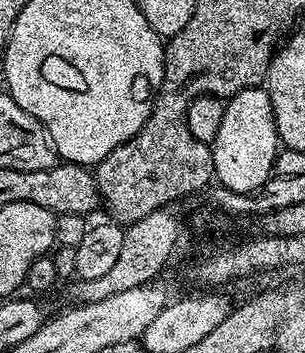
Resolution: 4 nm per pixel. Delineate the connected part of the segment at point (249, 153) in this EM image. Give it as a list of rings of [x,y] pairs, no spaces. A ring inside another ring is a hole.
[[[266,86],[238,91],[226,100],[221,129],[217,129],[217,137],[210,144],[210,149],[218,186],[228,187],[237,193],[249,193],[265,185],[275,170],[275,157],[281,150],[273,105]]]

